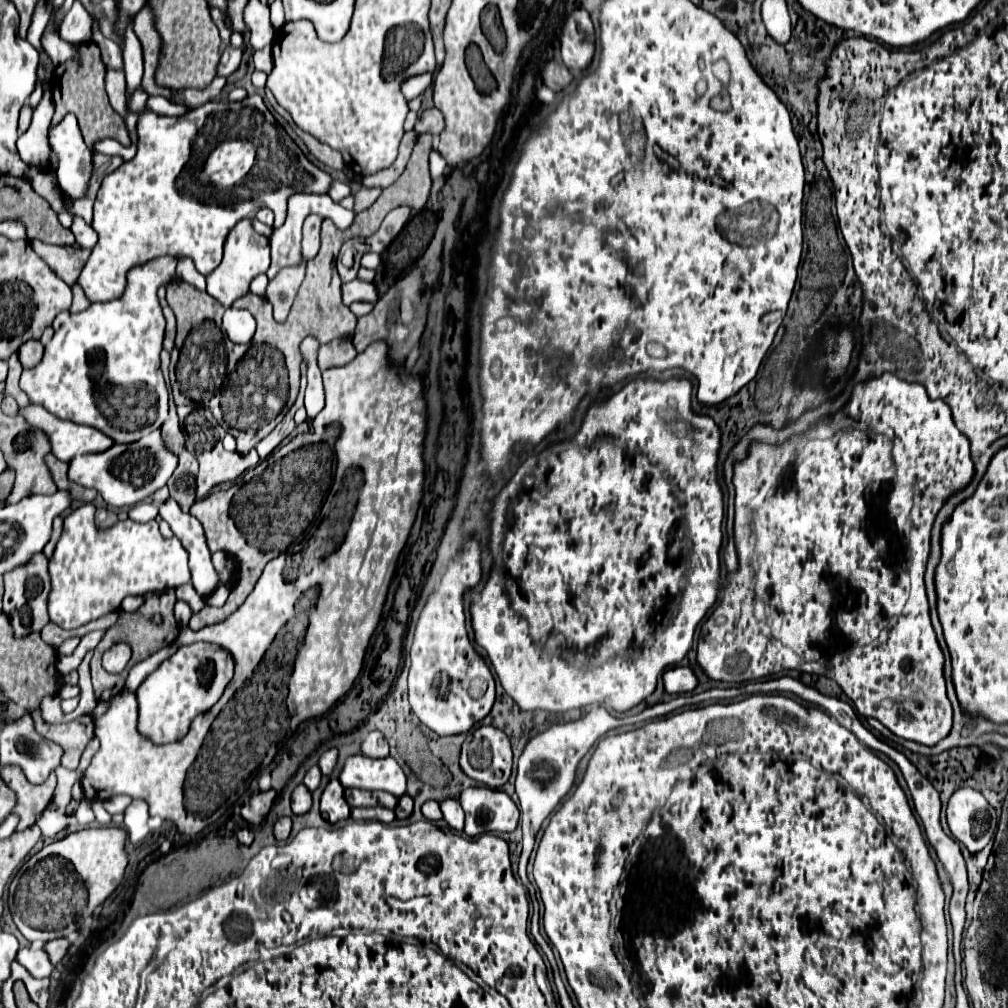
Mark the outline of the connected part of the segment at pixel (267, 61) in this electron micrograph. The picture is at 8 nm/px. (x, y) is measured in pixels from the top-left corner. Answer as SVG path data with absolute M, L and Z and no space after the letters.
M266 46L266 48L262 48L262 50L256 50L252 58L254 58L256 70L262 70L262 72L266 72L266 74L272 72L274 60L272 60L272 48L270 48L270 46Z

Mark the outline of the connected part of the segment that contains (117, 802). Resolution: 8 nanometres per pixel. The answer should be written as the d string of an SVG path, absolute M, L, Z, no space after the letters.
M114 796L114 798L110 798L110 800L106 800L104 802L104 808L108 810L108 812L124 812L128 806L130 806L130 802L132 802L132 798L128 798L128 796Z

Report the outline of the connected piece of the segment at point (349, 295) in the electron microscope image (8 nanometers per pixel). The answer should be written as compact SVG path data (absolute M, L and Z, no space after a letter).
M356 278L348 284L344 284L344 304L352 304L354 300L366 300L376 302L378 300L378 288L374 282Z

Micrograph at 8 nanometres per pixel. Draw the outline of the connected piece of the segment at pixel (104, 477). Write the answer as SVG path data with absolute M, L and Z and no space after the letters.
M154 430L152 434L144 436L134 444L116 444L100 454L84 454L72 458L68 476L70 480L76 480L84 488L98 490L98 494L106 500L106 504L114 508L122 508L122 506L134 506L148 496L152 498L156 490L166 486L176 466L178 466L176 454L168 450L160 430Z

